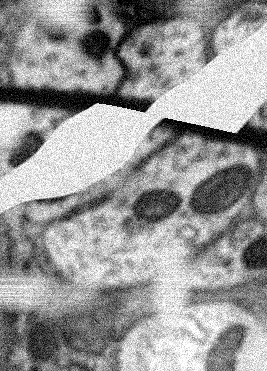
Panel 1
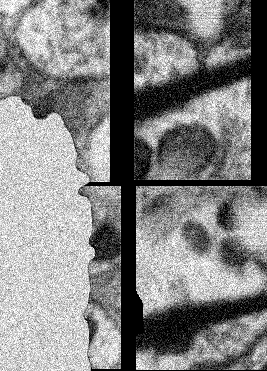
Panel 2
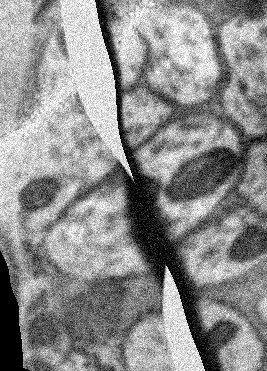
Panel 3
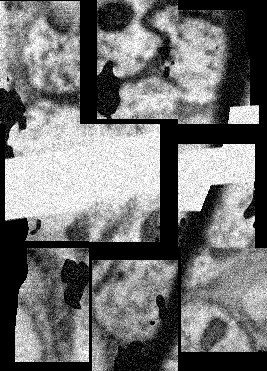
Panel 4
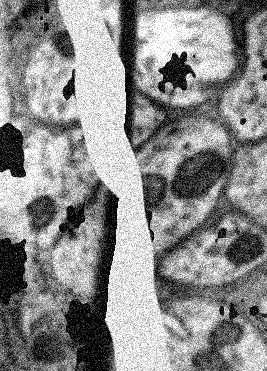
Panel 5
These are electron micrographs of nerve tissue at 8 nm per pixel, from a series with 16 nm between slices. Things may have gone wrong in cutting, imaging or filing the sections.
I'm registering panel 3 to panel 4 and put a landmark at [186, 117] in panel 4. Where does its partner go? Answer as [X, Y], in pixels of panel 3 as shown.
[184, 118]

